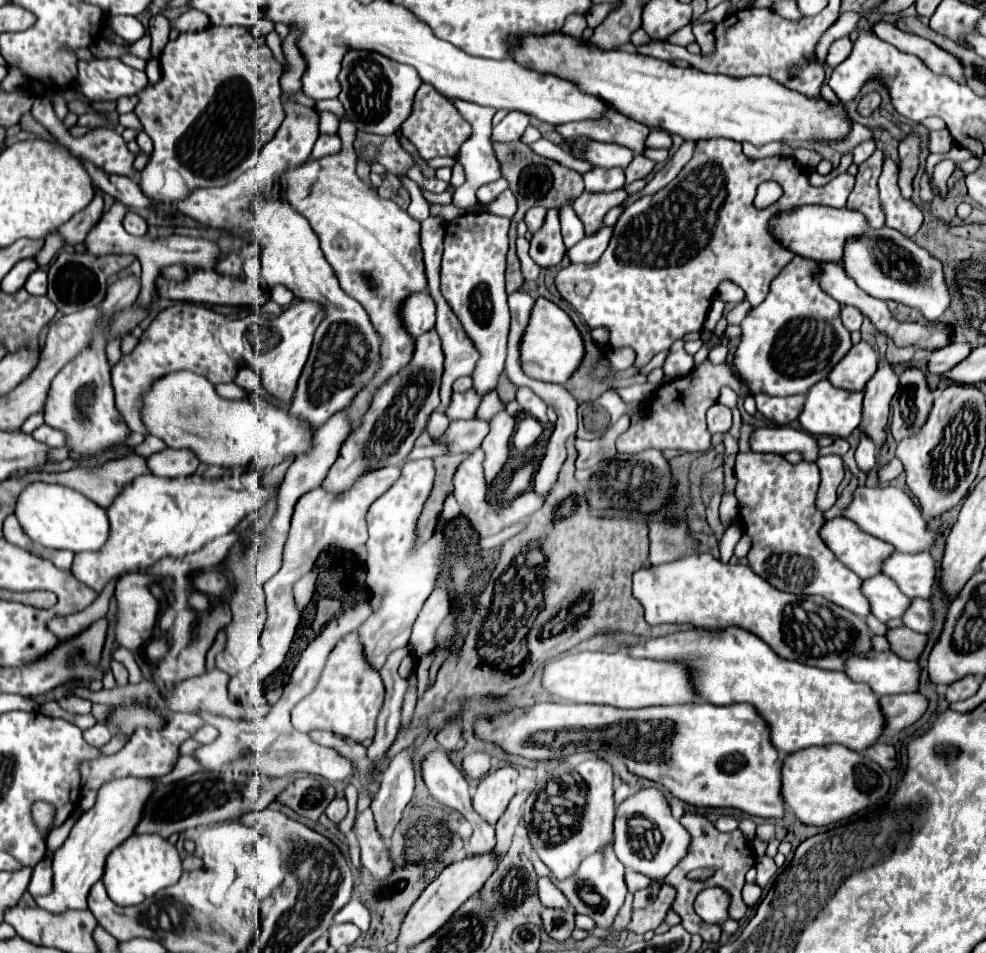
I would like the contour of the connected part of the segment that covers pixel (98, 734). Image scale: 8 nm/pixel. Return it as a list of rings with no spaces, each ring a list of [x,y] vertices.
[[[97,723],[97,725],[93,725],[91,729],[87,729],[85,733],[83,733],[83,737],[85,737],[85,741],[89,743],[89,745],[95,745],[95,747],[103,747],[103,745],[107,745],[109,741],[111,741],[111,731],[109,731],[109,727],[107,725],[103,725],[103,723]]]

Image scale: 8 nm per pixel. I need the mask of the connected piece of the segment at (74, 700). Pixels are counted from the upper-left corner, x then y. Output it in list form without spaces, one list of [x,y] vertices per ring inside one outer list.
[[[65,697],[65,699],[59,699],[57,701],[65,711],[71,711],[71,713],[91,713],[91,701],[87,699],[81,699],[81,697]]]

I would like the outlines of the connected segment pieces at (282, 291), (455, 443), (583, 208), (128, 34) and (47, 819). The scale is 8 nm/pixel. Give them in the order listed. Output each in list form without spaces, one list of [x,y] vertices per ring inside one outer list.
[[[275,285],[275,287],[271,287],[271,299],[279,305],[289,305],[293,301],[293,293],[289,289],[285,289],[283,285]]]
[[[473,419],[473,421],[451,421],[449,429],[433,439],[427,429],[417,437],[415,447],[427,447],[427,445],[443,445],[447,447],[447,455],[459,455],[459,453],[471,453],[473,449],[477,449],[485,437],[485,433],[489,431],[489,421],[481,421],[481,419]]]
[[[617,189],[617,191],[609,191],[609,193],[587,193],[583,191],[581,197],[577,197],[577,201],[573,203],[575,213],[579,215],[579,219],[585,225],[585,233],[593,235],[599,227],[601,227],[601,219],[603,215],[621,205],[621,201],[627,197],[625,189]]]
[[[109,17],[109,25],[119,37],[123,37],[127,41],[137,41],[145,33],[145,29],[137,21],[137,17]]]
[[[35,803],[33,805],[33,817],[35,817],[39,829],[43,833],[47,833],[51,827],[51,821],[53,821],[53,807],[47,803]]]

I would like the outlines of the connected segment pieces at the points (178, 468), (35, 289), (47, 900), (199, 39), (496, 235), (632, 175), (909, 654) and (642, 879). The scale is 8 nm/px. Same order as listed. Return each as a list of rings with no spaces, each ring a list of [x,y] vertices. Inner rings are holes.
[[[163,449],[159,453],[153,453],[147,459],[147,467],[153,475],[157,477],[169,477],[169,479],[179,479],[179,477],[189,477],[197,469],[197,457],[189,453],[189,449]]]
[[[37,269],[29,275],[27,283],[25,283],[25,289],[31,293],[31,295],[45,295],[45,289],[47,289],[47,273],[43,269]]]
[[[125,777],[125,779],[109,781],[97,791],[95,807],[79,817],[63,847],[55,851],[53,889],[47,895],[35,897],[37,907],[57,915],[73,909],[81,909],[81,911],[87,909],[89,889],[103,877],[105,863],[111,851],[133,835],[133,825],[137,825],[137,817],[141,817],[141,805],[145,805],[145,797],[149,797],[149,789],[153,789],[153,785],[145,785],[145,779]]]
[[[211,25],[211,27],[203,29],[203,31],[197,31],[197,33],[181,33],[175,41],[169,41],[169,43],[165,45],[165,49],[163,49],[159,61],[161,61],[161,71],[163,71],[161,81],[159,81],[155,87],[143,89],[143,91],[139,93],[141,101],[139,101],[139,105],[135,107],[135,113],[137,113],[137,117],[139,117],[141,125],[143,125],[143,131],[145,131],[145,133],[151,137],[151,141],[153,141],[153,153],[151,153],[151,157],[149,157],[147,167],[141,171],[141,183],[139,183],[139,187],[141,187],[141,191],[143,191],[151,201],[155,201],[155,203],[161,205],[159,191],[161,191],[161,185],[163,185],[163,169],[179,169],[181,175],[185,177],[185,181],[187,181],[187,185],[189,185],[191,191],[195,191],[195,189],[199,189],[199,187],[221,187],[221,185],[233,181],[233,179],[239,175],[239,165],[241,165],[251,153],[259,151],[267,141],[273,139],[275,131],[279,129],[279,125],[281,125],[281,121],[283,121],[283,109],[281,109],[281,99],[279,99],[279,97],[281,97],[279,77],[281,77],[281,73],[283,73],[283,67],[281,67],[281,63],[273,57],[271,49],[269,49],[267,45],[259,45],[259,43],[257,43],[257,39],[253,37],[253,33],[251,33],[247,27],[215,27],[215,25]]]
[[[467,213],[451,221],[445,231],[441,293],[481,353],[481,361],[473,373],[473,387],[485,395],[497,385],[507,353],[509,307],[505,293],[505,255],[509,247],[509,219],[493,213]]]
[[[635,157],[629,165],[627,165],[627,169],[625,169],[625,175],[627,175],[627,185],[629,183],[633,183],[633,181],[637,181],[637,179],[645,179],[651,171],[653,171],[653,167],[655,167],[655,163],[653,161],[649,161],[649,159],[645,159],[645,157]]]
[[[897,627],[897,629],[889,629],[885,635],[891,643],[893,653],[897,653],[899,657],[911,659],[911,661],[919,661],[925,645],[927,645],[927,635],[923,633],[915,633],[907,627]]]
[[[625,871],[625,881],[627,881],[627,887],[631,893],[635,893],[637,889],[645,889],[645,885],[649,885],[649,877],[645,875],[639,875],[635,871]]]

